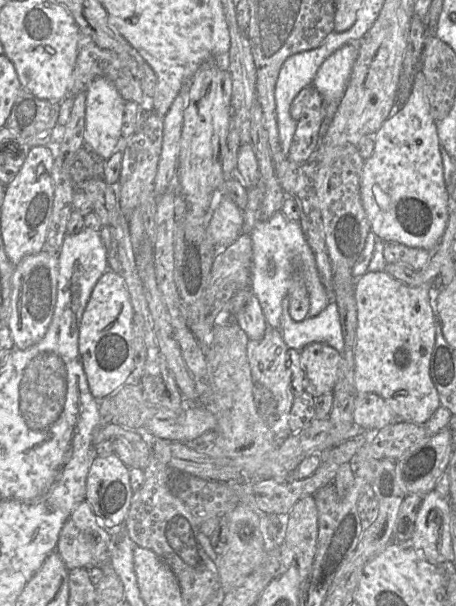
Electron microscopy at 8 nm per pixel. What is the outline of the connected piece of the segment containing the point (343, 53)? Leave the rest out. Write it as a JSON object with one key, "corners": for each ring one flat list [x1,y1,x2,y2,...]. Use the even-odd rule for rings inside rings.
{"corners":[[348,43,330,55,315,75,313,86,325,102,325,117,319,130,320,139,327,132,337,112,357,55,358,43]]}

